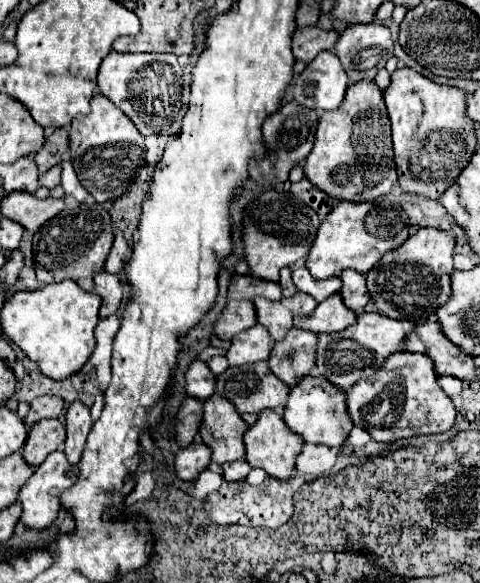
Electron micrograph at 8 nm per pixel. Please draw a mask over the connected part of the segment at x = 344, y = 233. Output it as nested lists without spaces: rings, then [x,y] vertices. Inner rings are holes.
[[[375,200],[365,204],[339,202],[317,230],[317,238],[307,256],[307,268],[317,280],[339,276],[343,270],[353,268],[361,274],[369,272],[381,256],[401,246],[411,232],[407,214],[391,200]]]

